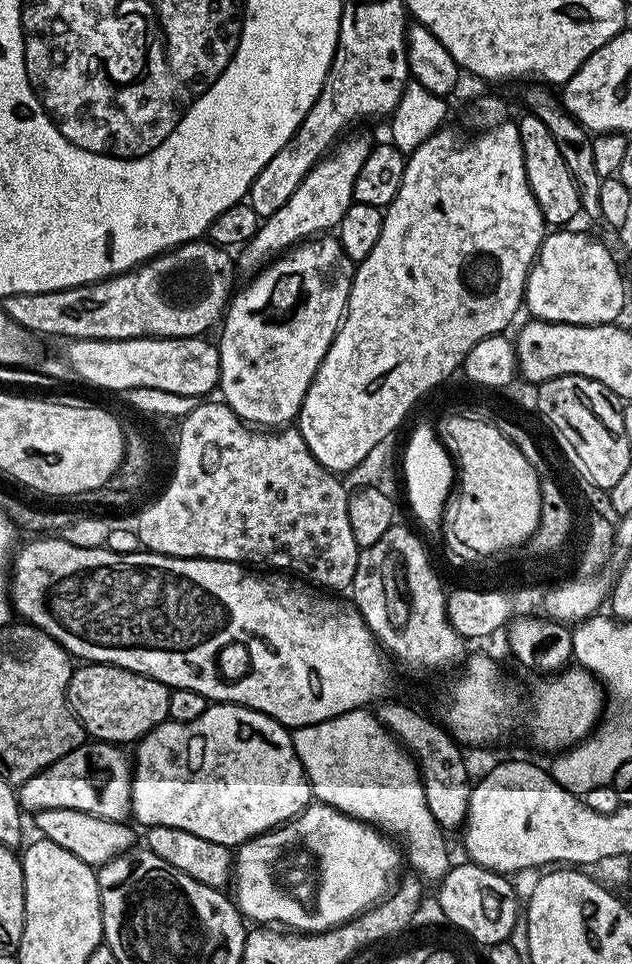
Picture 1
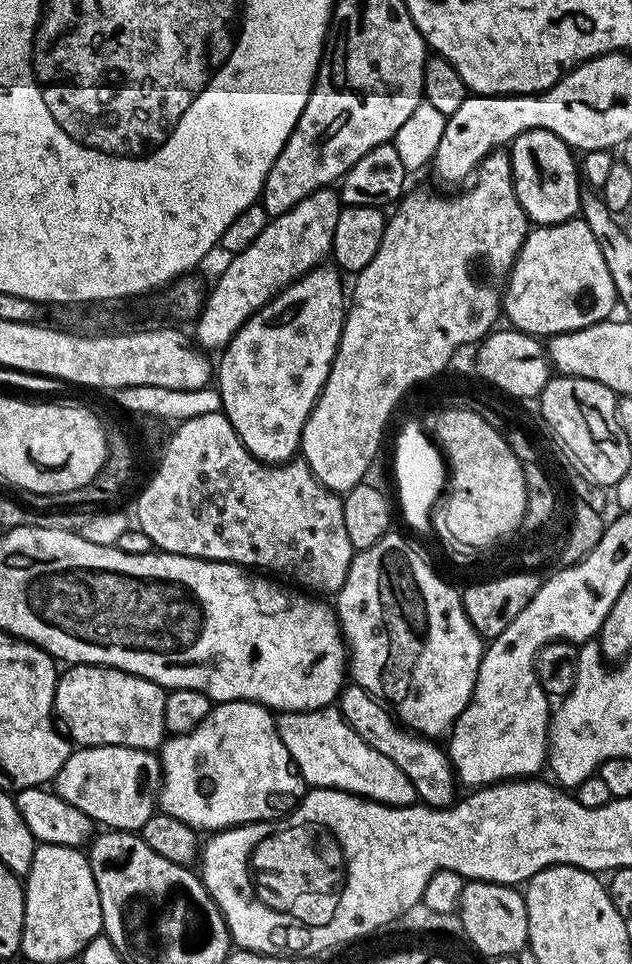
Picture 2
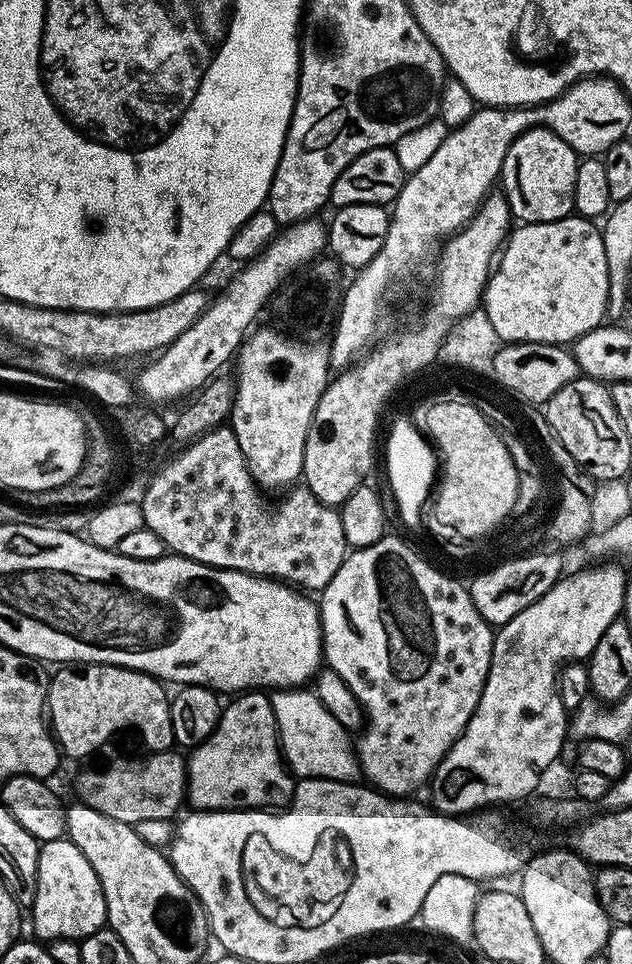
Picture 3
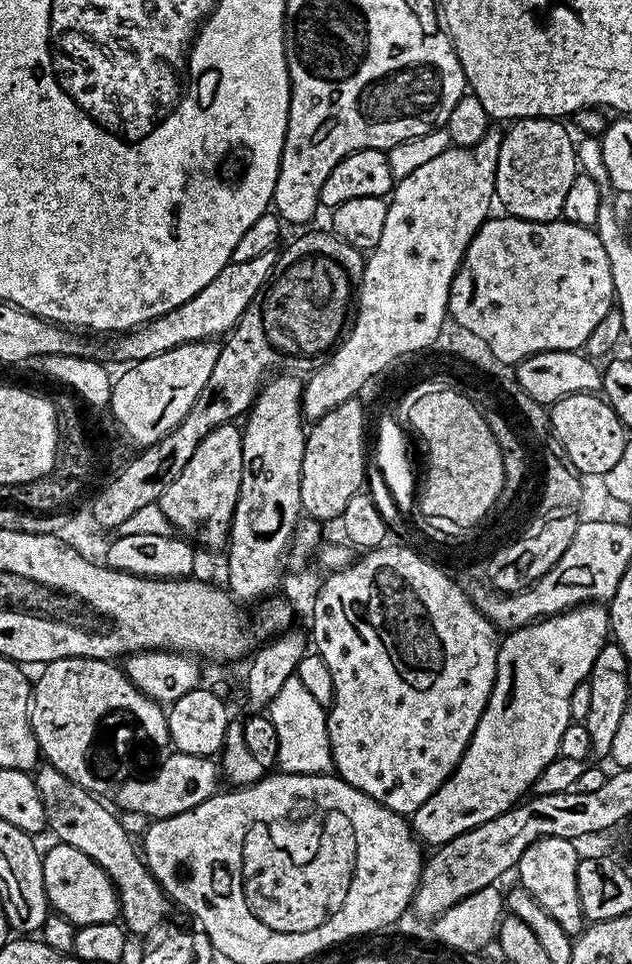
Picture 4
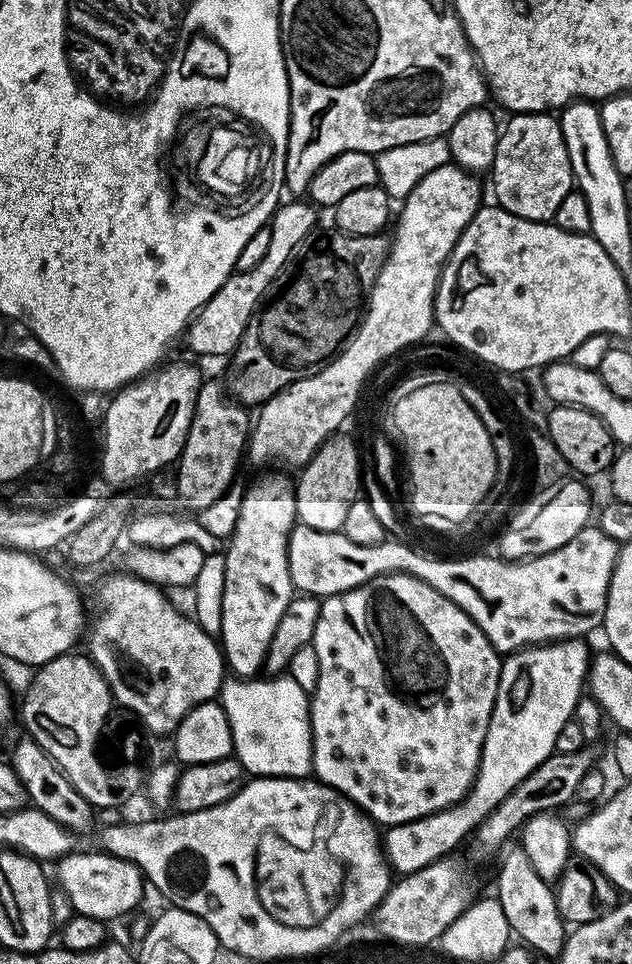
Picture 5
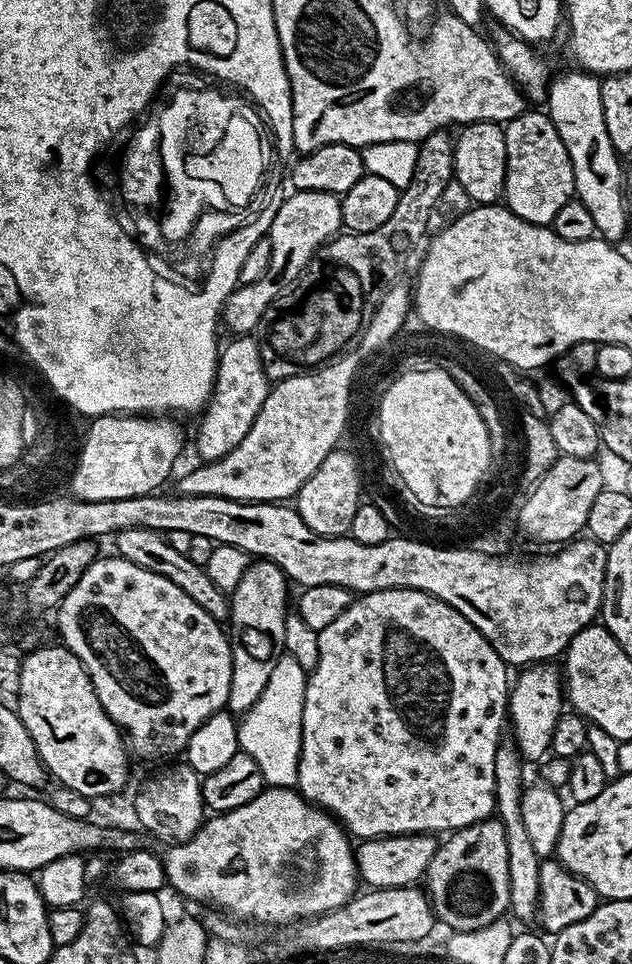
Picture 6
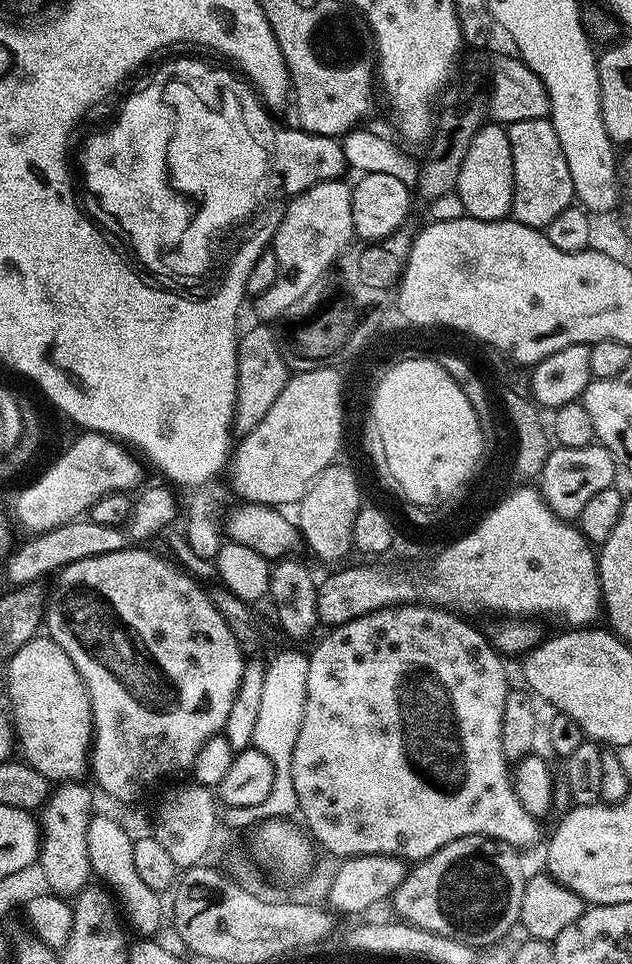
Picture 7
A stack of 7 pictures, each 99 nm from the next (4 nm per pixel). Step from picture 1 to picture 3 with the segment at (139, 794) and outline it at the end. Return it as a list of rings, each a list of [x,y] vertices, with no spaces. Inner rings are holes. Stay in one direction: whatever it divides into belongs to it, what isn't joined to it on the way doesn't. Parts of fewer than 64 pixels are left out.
[[[249,690],[237,695],[233,700],[236,700],[233,704],[223,705],[220,721],[210,734],[210,738],[206,738],[206,742],[202,742],[187,753],[187,803],[189,805],[192,803],[193,809],[206,812],[280,810],[291,805],[292,798],[296,795],[297,781],[290,775],[282,759],[271,695],[264,690]]]

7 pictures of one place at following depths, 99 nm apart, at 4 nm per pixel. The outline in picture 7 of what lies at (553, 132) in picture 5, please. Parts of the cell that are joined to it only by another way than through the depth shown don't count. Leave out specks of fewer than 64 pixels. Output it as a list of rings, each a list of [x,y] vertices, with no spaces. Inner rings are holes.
[[[530,118],[526,122],[507,125],[510,154],[514,162],[514,198],[511,219],[531,228],[545,228],[562,210],[573,207],[576,191],[562,154],[562,142],[554,130],[551,119]]]

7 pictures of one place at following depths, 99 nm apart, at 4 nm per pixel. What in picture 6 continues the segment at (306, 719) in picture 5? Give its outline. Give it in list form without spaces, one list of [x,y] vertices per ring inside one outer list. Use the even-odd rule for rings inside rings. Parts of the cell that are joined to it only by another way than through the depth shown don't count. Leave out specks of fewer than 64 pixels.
[[[281,656],[278,666],[274,666],[270,673],[270,682],[266,682],[266,690],[262,690],[258,702],[254,702],[252,709],[243,713],[238,720],[240,751],[258,762],[258,770],[262,770],[265,785],[273,788],[296,788],[305,683],[304,668],[298,666],[292,656]]]

